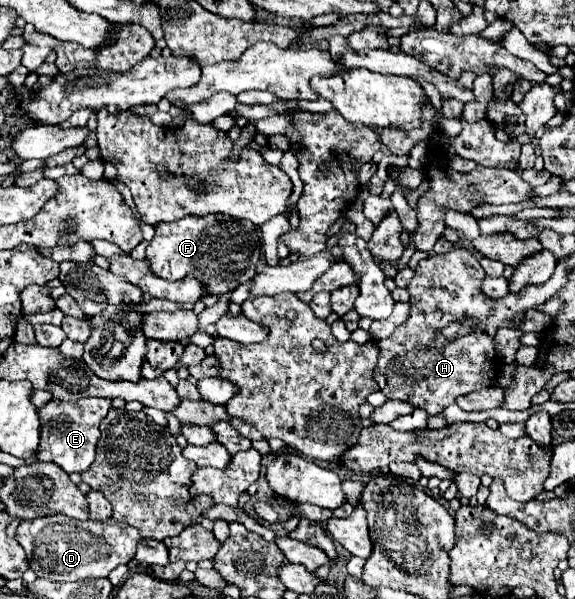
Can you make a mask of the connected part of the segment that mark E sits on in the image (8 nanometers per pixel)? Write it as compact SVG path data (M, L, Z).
M86 398L86 400L50 400L44 408L40 408L40 420L42 420L42 438L36 452L36 458L40 462L54 462L64 472L84 472L94 462L96 442L100 438L100 422L110 410L110 400L102 398Z

